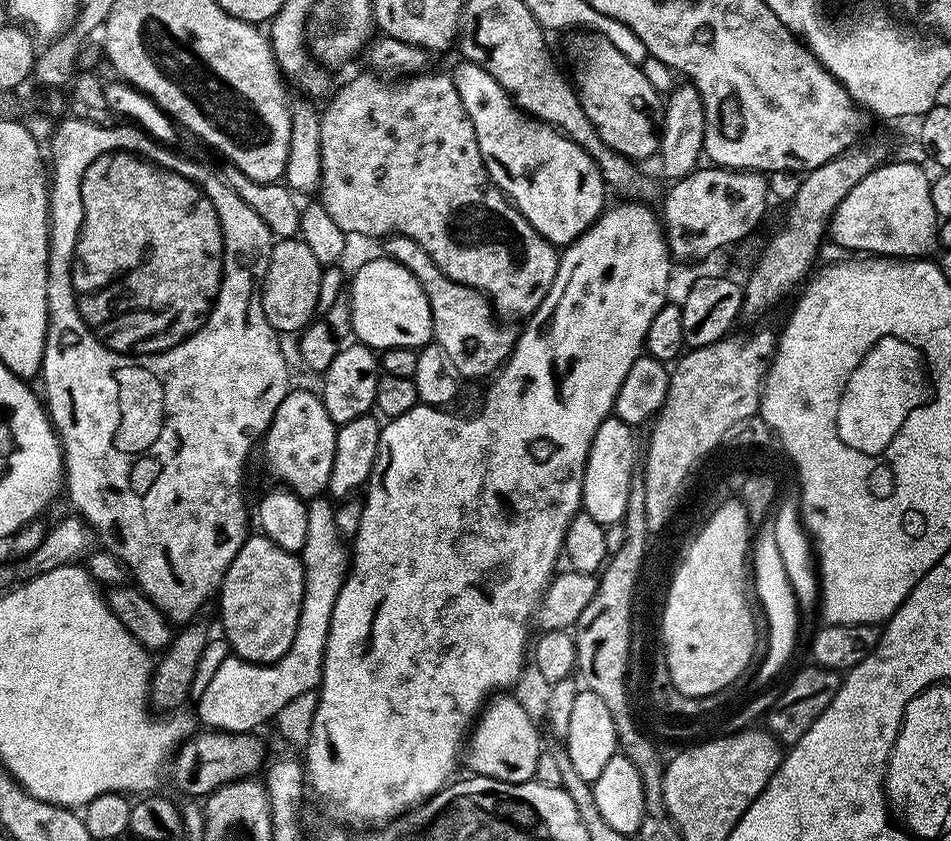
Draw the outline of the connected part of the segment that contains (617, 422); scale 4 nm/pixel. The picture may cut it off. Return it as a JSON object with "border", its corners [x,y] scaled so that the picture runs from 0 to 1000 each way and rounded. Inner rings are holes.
{"border":[[[647,492],[638,495],[620,526],[620,540],[616,545],[616,559],[612,568],[612,606],[625,616],[625,621],[650,623],[658,611],[658,597],[662,593],[662,568],[671,556],[669,518],[666,505],[654,502]]]}

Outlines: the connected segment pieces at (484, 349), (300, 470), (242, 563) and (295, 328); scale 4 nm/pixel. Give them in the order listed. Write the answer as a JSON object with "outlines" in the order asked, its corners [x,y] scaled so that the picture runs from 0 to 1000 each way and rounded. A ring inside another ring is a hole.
{"outlines":[[[[415,279],[407,282],[403,290],[403,303],[409,309],[417,309],[420,314],[427,316],[427,321],[431,321],[431,326],[435,326],[435,331],[440,331],[452,359],[454,404],[469,416],[484,448],[489,453],[505,452],[513,446],[516,448],[540,416],[548,391],[538,386],[542,384],[523,379],[516,357],[508,347],[486,335],[477,335],[469,326],[465,326],[456,307],[452,307],[452,302],[448,302],[448,297],[444,297],[444,293],[435,288],[435,283]]],[[[304,464],[275,520],[278,547],[287,568],[294,571],[290,573],[321,592],[344,586],[347,559],[351,559],[354,508],[333,467]]],[[[277,635],[262,636],[231,693],[231,742],[247,779],[268,790],[286,790],[309,763],[320,710],[320,672],[312,658],[297,654]]],[[[314,283],[291,284],[286,291],[282,320],[273,344],[273,358],[284,388],[291,396],[314,396],[324,389],[333,375],[334,335],[339,316],[329,298]]]]}

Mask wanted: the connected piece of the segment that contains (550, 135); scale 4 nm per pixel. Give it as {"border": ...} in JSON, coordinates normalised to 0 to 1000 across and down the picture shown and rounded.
{"border":[[[485,70],[484,77],[473,86],[477,98],[477,107],[482,107],[482,117],[486,117],[486,126],[490,126],[490,136],[498,150],[498,159],[503,164],[503,178],[507,178],[507,193],[515,207],[517,215],[530,227],[530,232],[538,239],[539,245],[551,256],[553,264],[577,285],[583,293],[596,293],[605,288],[621,266],[629,260],[637,246],[635,228],[637,220],[627,194],[599,164],[586,157],[578,147],[563,141],[544,128],[542,121],[507,78]]]}

